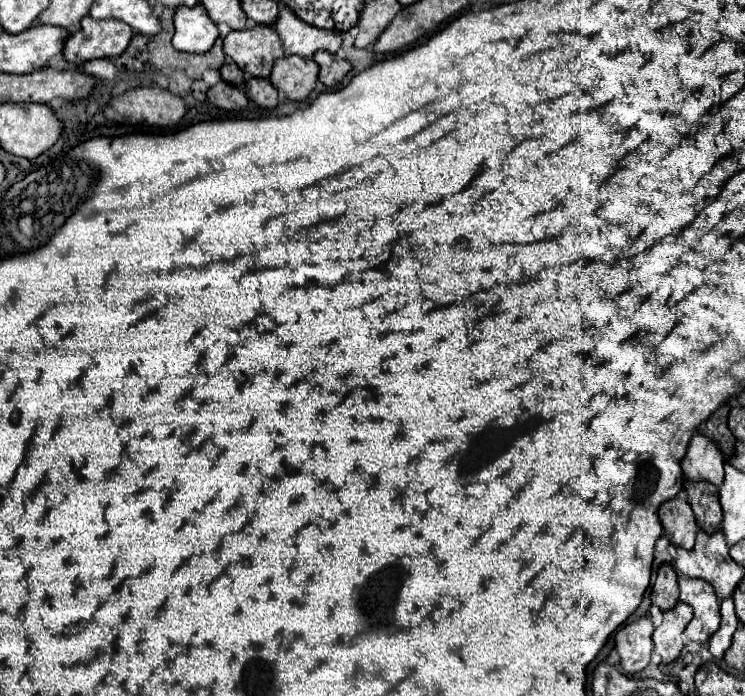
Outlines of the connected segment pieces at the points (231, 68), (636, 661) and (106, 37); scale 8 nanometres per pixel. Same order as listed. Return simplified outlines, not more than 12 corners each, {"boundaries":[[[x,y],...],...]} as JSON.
{"boundaries":[[[232,63],[220,69],[226,83],[244,85],[244,73]],[[650,617],[618,629],[616,651],[624,673],[650,663]],[[84,17],[68,37],[70,65],[118,57],[128,47],[132,27],[124,21]]]}

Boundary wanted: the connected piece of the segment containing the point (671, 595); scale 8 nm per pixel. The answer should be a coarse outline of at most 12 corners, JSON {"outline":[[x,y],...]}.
{"outline":[[668,563],[658,569],[652,605],[668,611],[678,603],[676,573]]}

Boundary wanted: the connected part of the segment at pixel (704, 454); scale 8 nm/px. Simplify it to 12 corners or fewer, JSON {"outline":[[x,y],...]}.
{"outline":[[690,441],[682,471],[690,481],[724,481],[724,453]]}

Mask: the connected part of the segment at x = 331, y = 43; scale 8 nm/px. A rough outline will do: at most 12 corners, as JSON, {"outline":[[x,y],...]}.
{"outline":[[288,7],[274,29],[286,55],[314,57],[318,49],[336,53],[338,31],[308,25]]}

